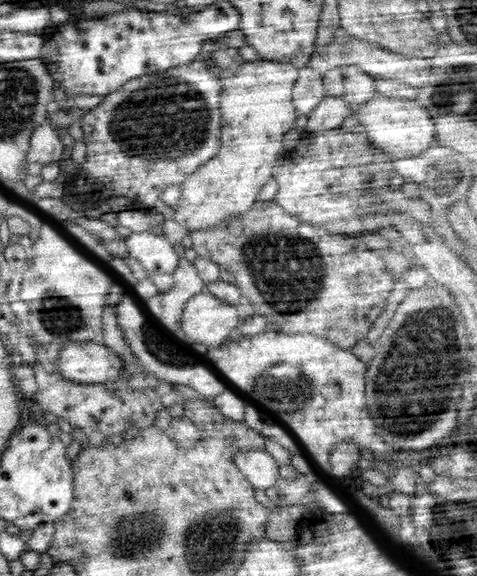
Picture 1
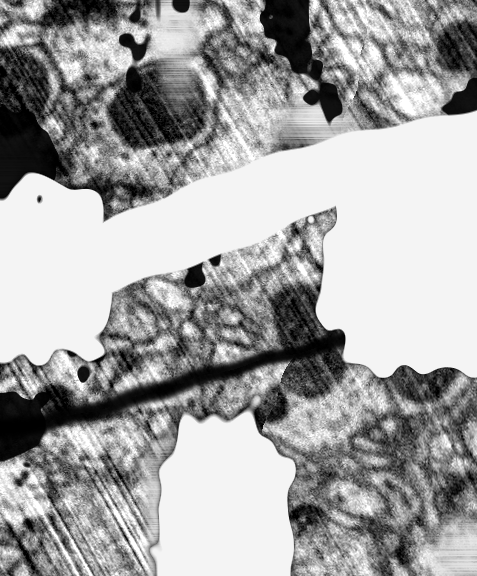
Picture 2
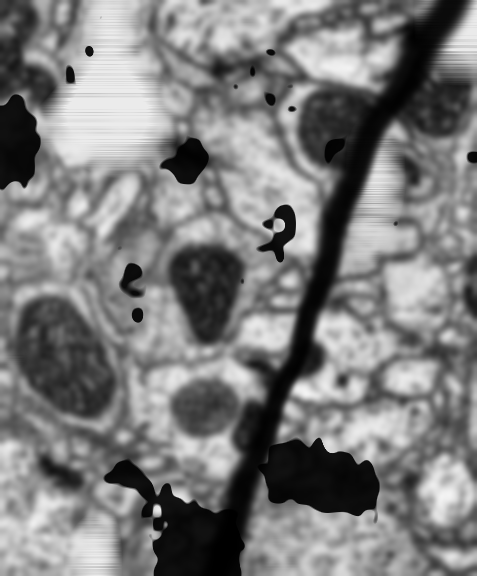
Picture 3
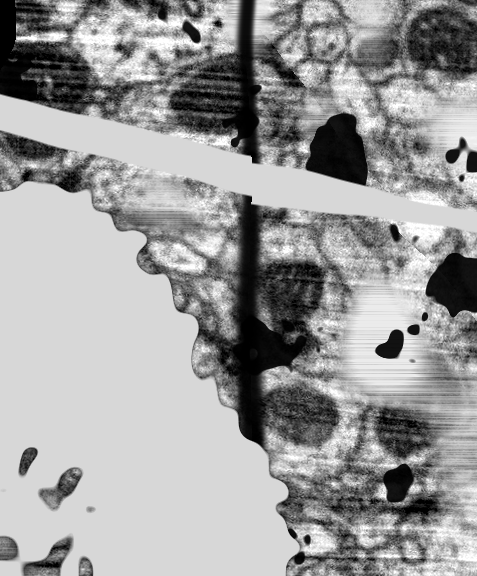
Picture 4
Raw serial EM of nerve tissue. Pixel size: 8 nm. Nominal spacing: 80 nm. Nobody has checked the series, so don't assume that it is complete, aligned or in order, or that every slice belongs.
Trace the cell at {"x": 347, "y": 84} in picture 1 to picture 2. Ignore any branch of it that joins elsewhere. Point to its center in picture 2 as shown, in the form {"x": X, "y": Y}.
{"x": 368, "y": 65}

